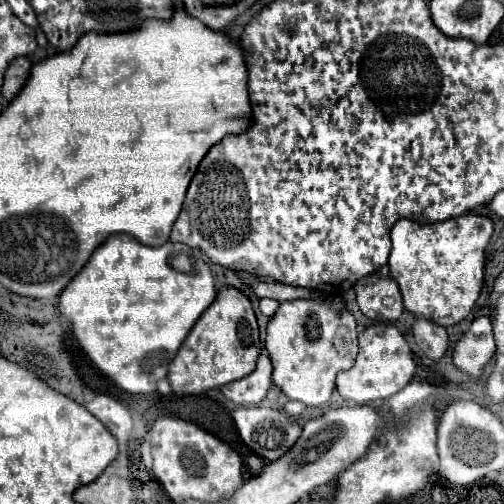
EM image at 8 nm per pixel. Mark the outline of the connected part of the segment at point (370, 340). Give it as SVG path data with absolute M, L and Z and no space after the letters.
M374 324L358 334L360 352L354 366L348 372L340 372L336 378L338 394L350 404L370 404L376 400L384 400L398 390L402 390L414 376L416 364L412 360L412 352L402 334L390 324Z

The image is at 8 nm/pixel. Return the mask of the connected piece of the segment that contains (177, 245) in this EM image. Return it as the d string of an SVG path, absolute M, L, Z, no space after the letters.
M108 236L102 248L86 262L86 268L60 292L56 312L66 316L72 332L90 362L118 388L130 394L152 394L156 382L168 376L168 364L176 356L194 322L216 298L214 278L202 256L182 242L166 242L162 246L144 246L132 236Z

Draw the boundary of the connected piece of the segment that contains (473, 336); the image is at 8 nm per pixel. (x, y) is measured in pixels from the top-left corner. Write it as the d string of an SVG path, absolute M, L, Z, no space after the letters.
M478 316L470 330L460 338L454 348L454 364L470 374L480 376L486 362L494 356L494 338L492 338L492 322L488 316Z

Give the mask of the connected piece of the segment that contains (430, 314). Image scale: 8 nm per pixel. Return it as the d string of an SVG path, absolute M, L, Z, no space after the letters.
M474 214L436 224L418 224L408 218L398 220L390 232L392 252L388 266L400 286L404 308L440 326L454 326L466 318L482 290L484 250L490 234L492 220Z

